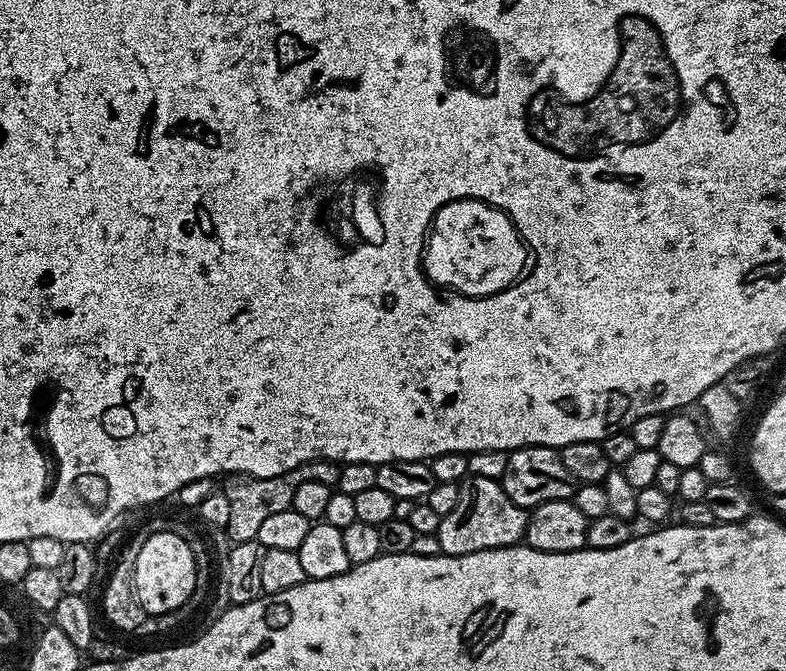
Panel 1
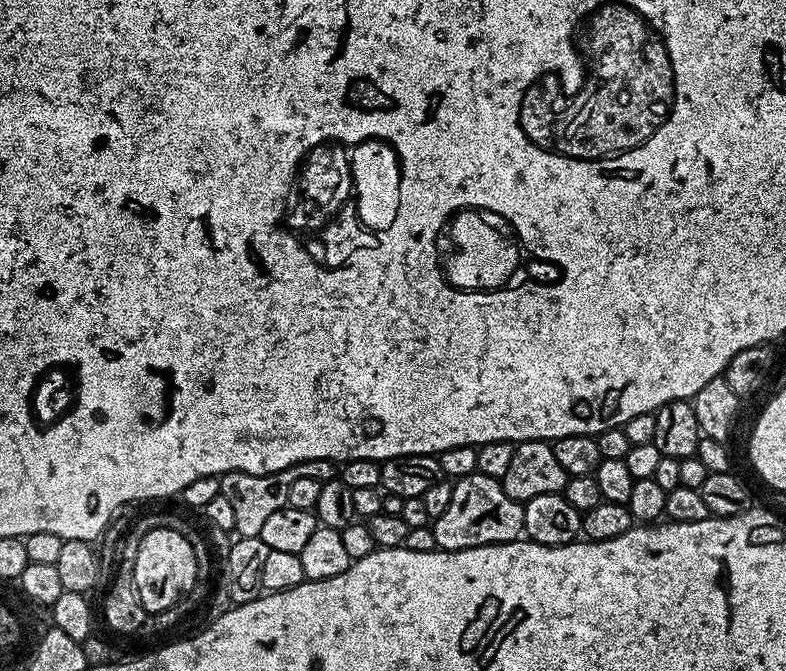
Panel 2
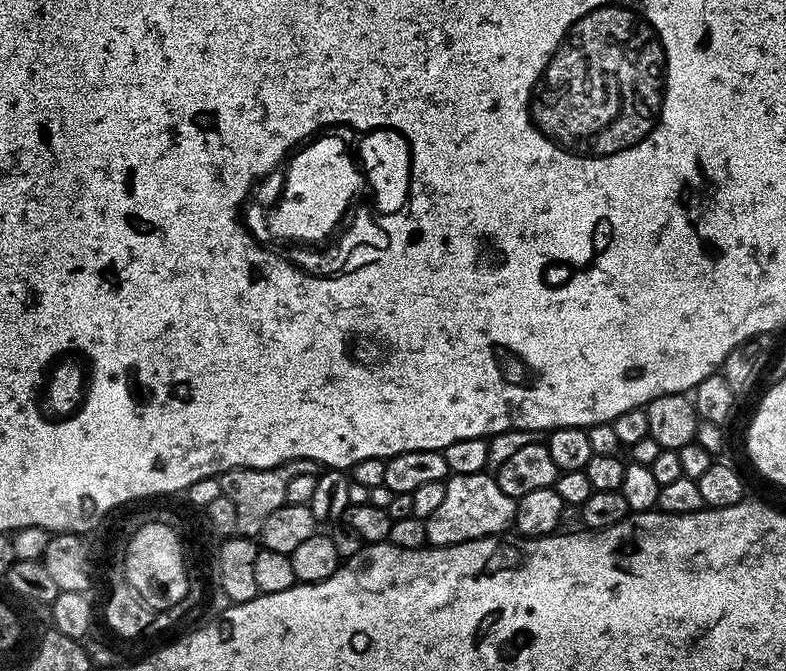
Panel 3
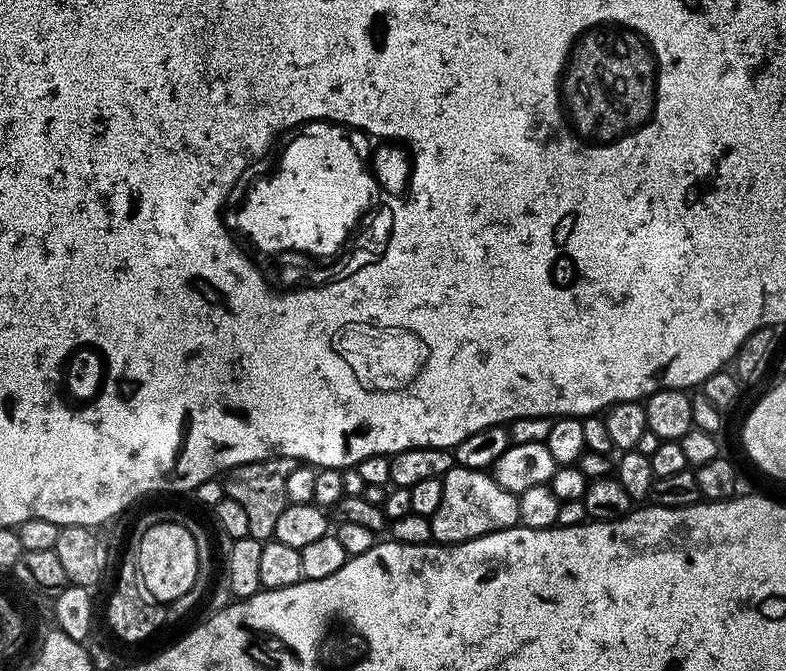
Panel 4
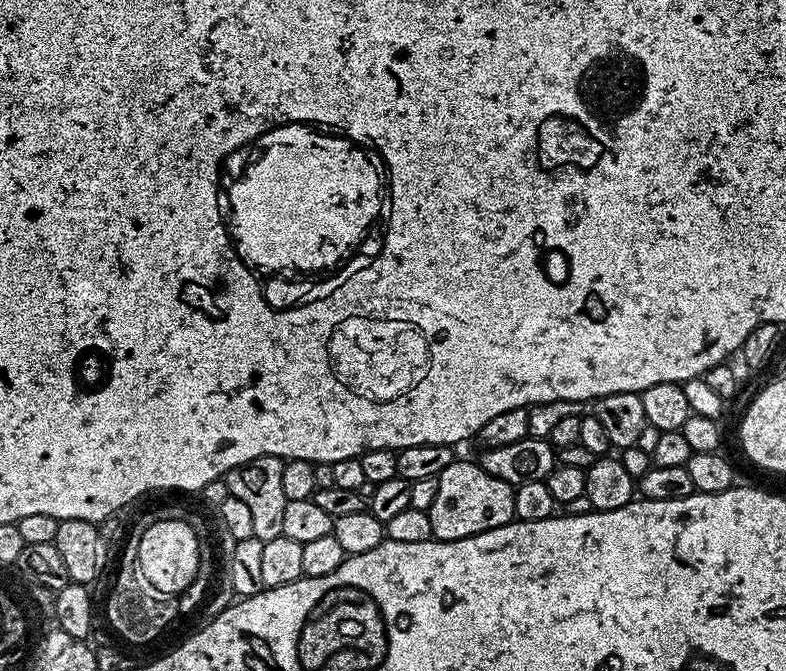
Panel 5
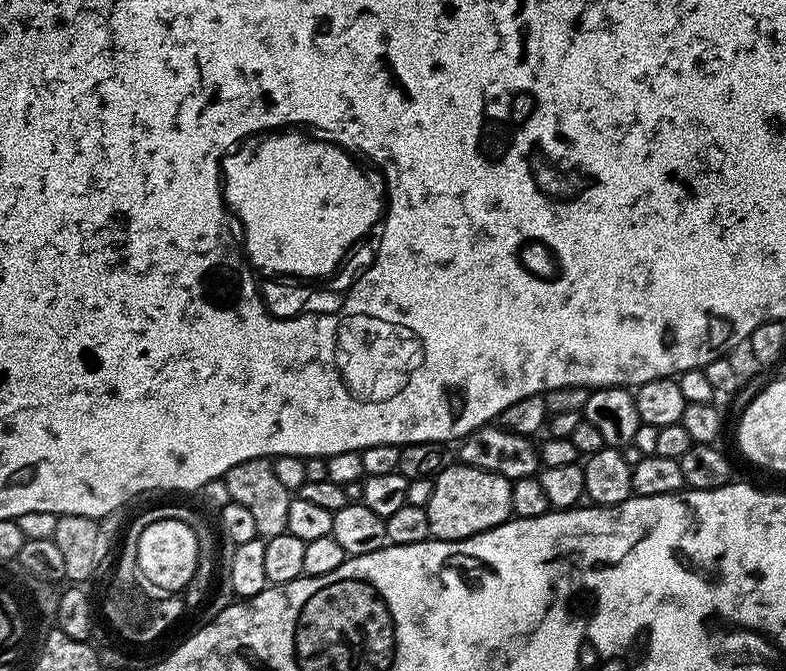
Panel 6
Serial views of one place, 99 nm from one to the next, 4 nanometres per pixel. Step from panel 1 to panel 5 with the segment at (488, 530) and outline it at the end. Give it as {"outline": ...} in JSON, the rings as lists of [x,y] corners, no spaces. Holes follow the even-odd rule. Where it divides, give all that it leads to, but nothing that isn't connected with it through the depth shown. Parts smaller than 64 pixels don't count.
{"outline":[[[453,459],[452,464],[446,466],[446,470],[442,470],[442,474],[436,477],[436,481],[438,494],[434,494],[434,502],[427,510],[435,539],[470,538],[486,530],[511,524],[516,519],[513,485],[502,482],[502,478],[494,478],[494,474],[486,474],[479,463]]]}

